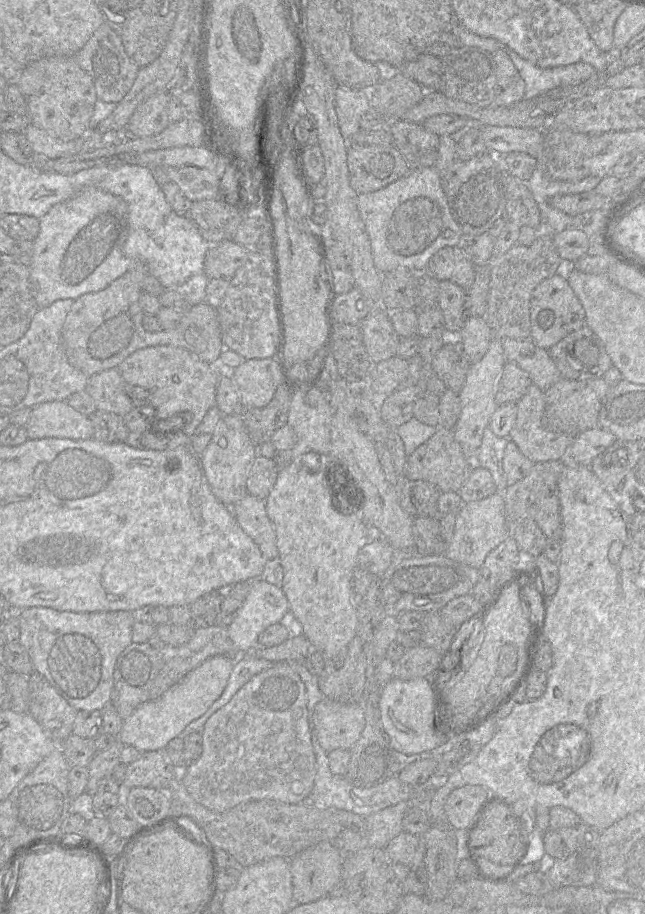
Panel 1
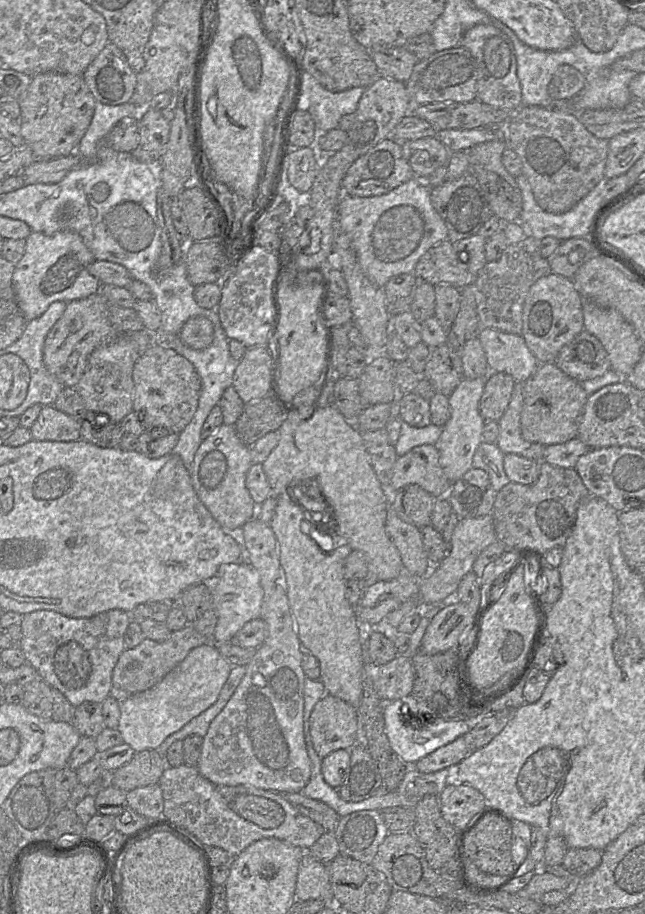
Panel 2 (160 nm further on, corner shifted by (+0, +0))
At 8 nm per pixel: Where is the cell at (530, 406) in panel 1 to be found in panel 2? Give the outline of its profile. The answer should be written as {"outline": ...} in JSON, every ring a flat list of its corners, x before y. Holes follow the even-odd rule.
{"outline":[[516,382,510,403,498,420,499,434,496,444,504,454,513,453,527,459,542,461,546,446,529,442,521,435,522,388,522,383]]}

